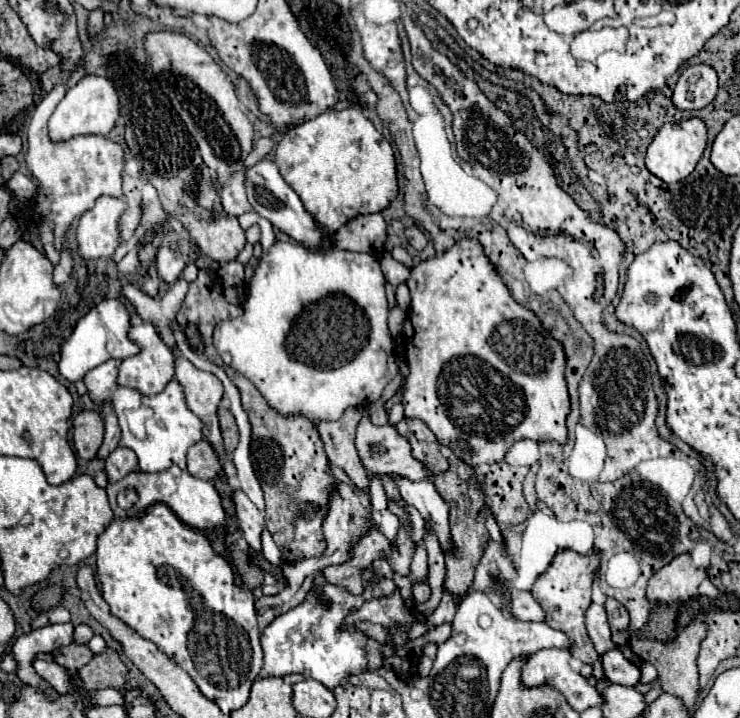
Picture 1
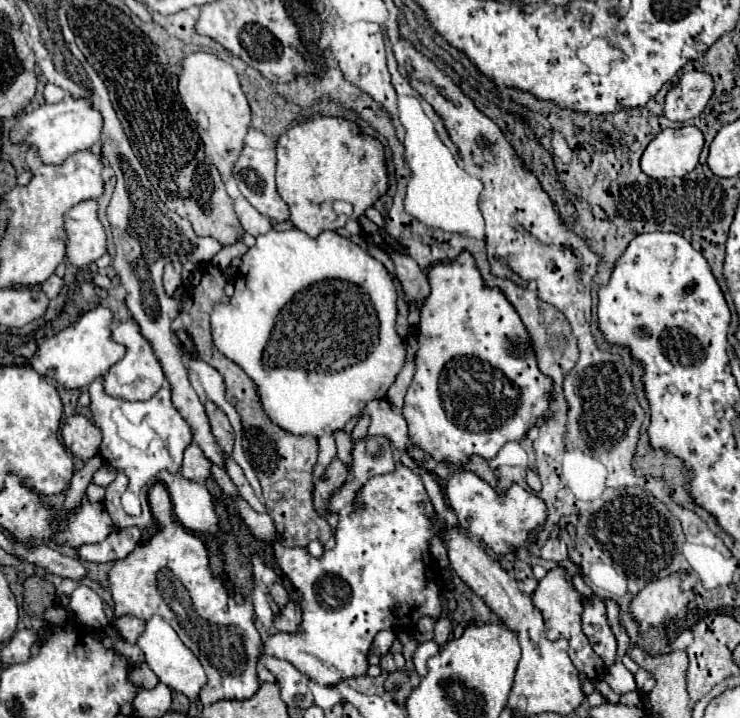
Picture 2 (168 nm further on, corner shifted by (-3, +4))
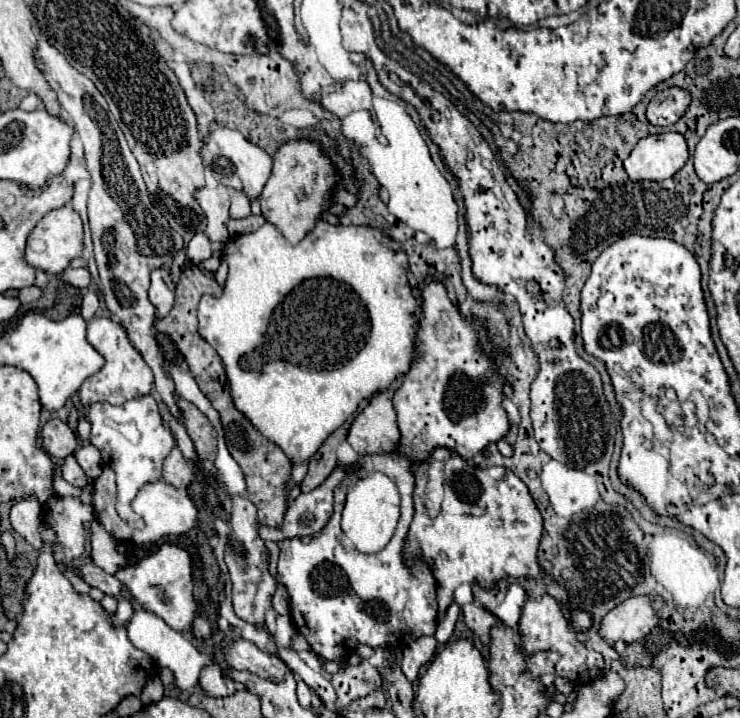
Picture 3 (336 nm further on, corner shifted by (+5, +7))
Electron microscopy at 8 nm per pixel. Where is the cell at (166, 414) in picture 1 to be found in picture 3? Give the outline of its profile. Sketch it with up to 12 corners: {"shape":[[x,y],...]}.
{"shape":[[156,399],[86,409],[90,443],[114,469],[118,515],[158,481],[174,447]]}

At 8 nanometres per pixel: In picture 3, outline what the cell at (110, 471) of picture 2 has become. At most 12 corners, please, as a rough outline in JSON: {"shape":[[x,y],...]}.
{"shape":[[72,455],[64,459],[62,477],[70,485],[90,485]]}

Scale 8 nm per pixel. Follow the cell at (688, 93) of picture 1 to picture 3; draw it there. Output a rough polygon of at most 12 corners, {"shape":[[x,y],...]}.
{"shape":[[670,87],[648,103],[650,125],[670,127],[688,109],[688,91]]}

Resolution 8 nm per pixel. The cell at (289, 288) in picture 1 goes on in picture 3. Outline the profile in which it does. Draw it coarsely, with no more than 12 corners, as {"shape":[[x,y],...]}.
{"shape":[[398,241],[224,243],[198,331],[308,463],[418,359]]}

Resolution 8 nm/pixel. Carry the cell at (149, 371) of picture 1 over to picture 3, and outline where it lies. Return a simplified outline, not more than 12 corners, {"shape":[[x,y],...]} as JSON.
{"shape":[[88,321],[106,359],[80,387],[82,407],[148,395],[152,371],[120,323]]}

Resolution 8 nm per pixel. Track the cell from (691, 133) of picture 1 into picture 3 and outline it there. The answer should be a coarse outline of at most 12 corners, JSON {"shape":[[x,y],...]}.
{"shape":[[680,133],[640,139],[624,161],[632,181],[664,181],[688,161]]}

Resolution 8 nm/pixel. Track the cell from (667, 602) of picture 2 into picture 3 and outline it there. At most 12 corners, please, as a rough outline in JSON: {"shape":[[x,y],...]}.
{"shape":[[632,597],[600,623],[600,637],[642,641],[658,617],[648,597]]}

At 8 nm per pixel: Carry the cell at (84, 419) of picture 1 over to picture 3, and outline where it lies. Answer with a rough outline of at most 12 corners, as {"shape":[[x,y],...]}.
{"shape":[[56,419],[42,427],[42,447],[68,457],[78,445],[70,427]]}

